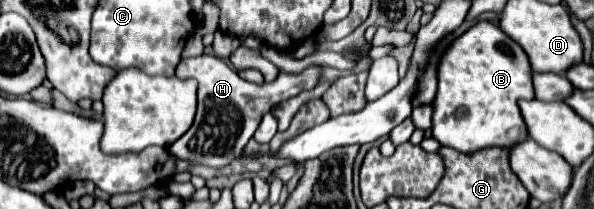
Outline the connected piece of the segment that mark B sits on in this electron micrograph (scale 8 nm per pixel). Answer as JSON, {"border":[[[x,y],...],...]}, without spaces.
{"border":[[[478,21],[466,33],[456,37],[438,61],[438,91],[432,101],[432,135],[444,145],[462,153],[474,153],[484,147],[512,147],[524,141],[526,125],[522,121],[518,99],[532,99],[532,69],[526,53],[500,27]]]}

